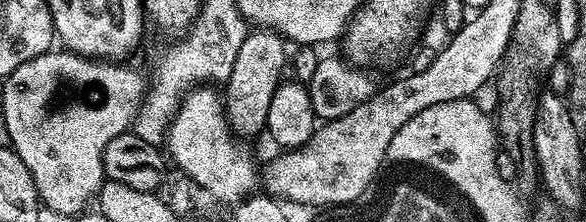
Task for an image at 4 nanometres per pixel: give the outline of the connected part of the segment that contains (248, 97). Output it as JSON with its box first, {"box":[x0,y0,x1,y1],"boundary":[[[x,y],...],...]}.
{"box":[224,30,288,137],"boundary":[[[250,30],[240,46],[240,54],[232,66],[232,74],[224,81],[224,115],[228,128],[235,137],[254,136],[265,129],[268,118],[268,102],[283,79],[282,67],[287,67],[288,52],[283,37],[269,30]]]}

